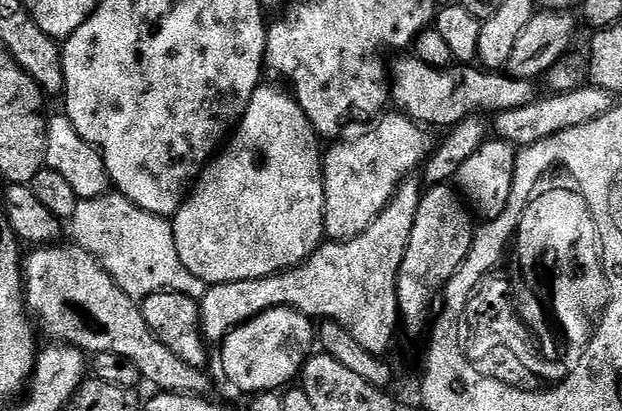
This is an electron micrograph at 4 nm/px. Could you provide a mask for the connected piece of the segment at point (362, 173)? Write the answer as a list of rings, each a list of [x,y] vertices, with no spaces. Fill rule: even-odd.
[[[383,115],[373,125],[375,128],[364,133],[359,140],[346,140],[325,149],[322,157],[324,233],[331,241],[351,240],[364,234],[394,197],[398,185],[417,173],[432,151],[432,143],[426,137],[427,129],[423,125],[409,116],[390,115]]]

